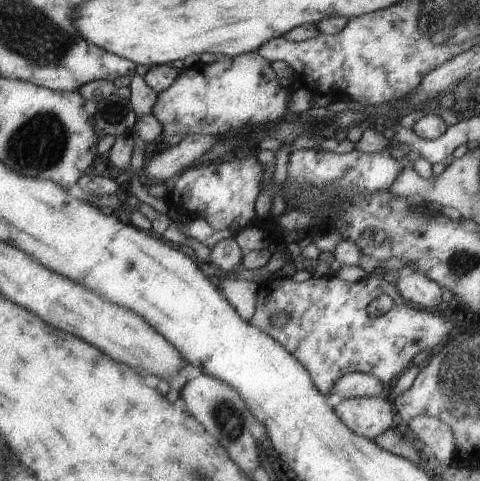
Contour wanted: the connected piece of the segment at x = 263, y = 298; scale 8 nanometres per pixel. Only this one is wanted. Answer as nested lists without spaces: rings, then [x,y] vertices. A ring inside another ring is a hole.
[[[374,272],[368,273],[354,283],[341,280],[336,274],[329,274],[319,278],[310,277],[303,282],[296,282],[292,280],[292,277],[272,276],[260,281],[257,285],[256,310],[249,320],[250,324],[280,342],[292,356],[300,361],[300,364],[304,364],[316,388],[326,396],[332,394],[332,386],[346,374],[368,373],[379,378],[382,383],[390,382],[394,376],[398,378],[403,376],[411,359],[418,352],[438,347],[438,344],[441,344],[449,331],[454,328],[454,322],[445,317],[444,313],[432,314],[430,310],[411,306],[402,298],[397,285],[388,283],[384,278],[378,278]],[[381,294],[390,296],[393,305],[384,315],[370,318],[366,310],[368,304]],[[276,312],[288,314],[286,326],[278,328],[270,322],[270,318]]]

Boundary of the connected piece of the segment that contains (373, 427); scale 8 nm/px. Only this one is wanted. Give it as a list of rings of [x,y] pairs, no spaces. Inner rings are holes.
[[[381,396],[354,397],[337,401],[334,410],[354,434],[374,441],[394,422],[390,403],[390,399],[384,400]]]

